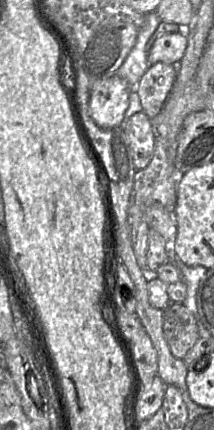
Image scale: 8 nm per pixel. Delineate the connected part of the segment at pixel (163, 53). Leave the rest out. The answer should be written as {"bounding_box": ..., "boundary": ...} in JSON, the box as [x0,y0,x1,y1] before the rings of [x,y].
{"bounding_box":[148,31,188,65],"boundary":[[[185,31],[179,33],[164,34],[155,42],[148,54],[150,65],[165,63],[177,65],[183,58],[188,45],[188,36]]]}

